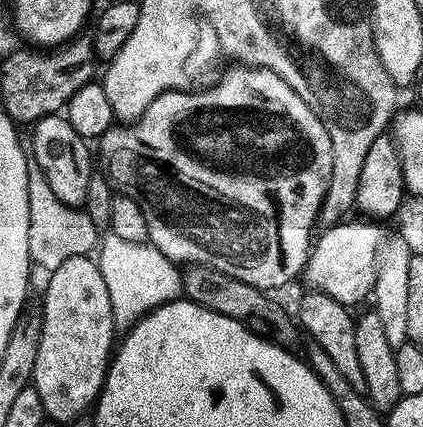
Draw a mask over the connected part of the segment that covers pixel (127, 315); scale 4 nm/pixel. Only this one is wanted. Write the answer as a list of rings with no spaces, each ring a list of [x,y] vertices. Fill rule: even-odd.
[[[111,233],[105,234],[98,247],[98,262],[102,277],[106,277],[106,289],[110,289],[112,312],[121,328],[131,328],[133,323],[156,307],[181,298],[181,268],[147,241],[135,243]]]

